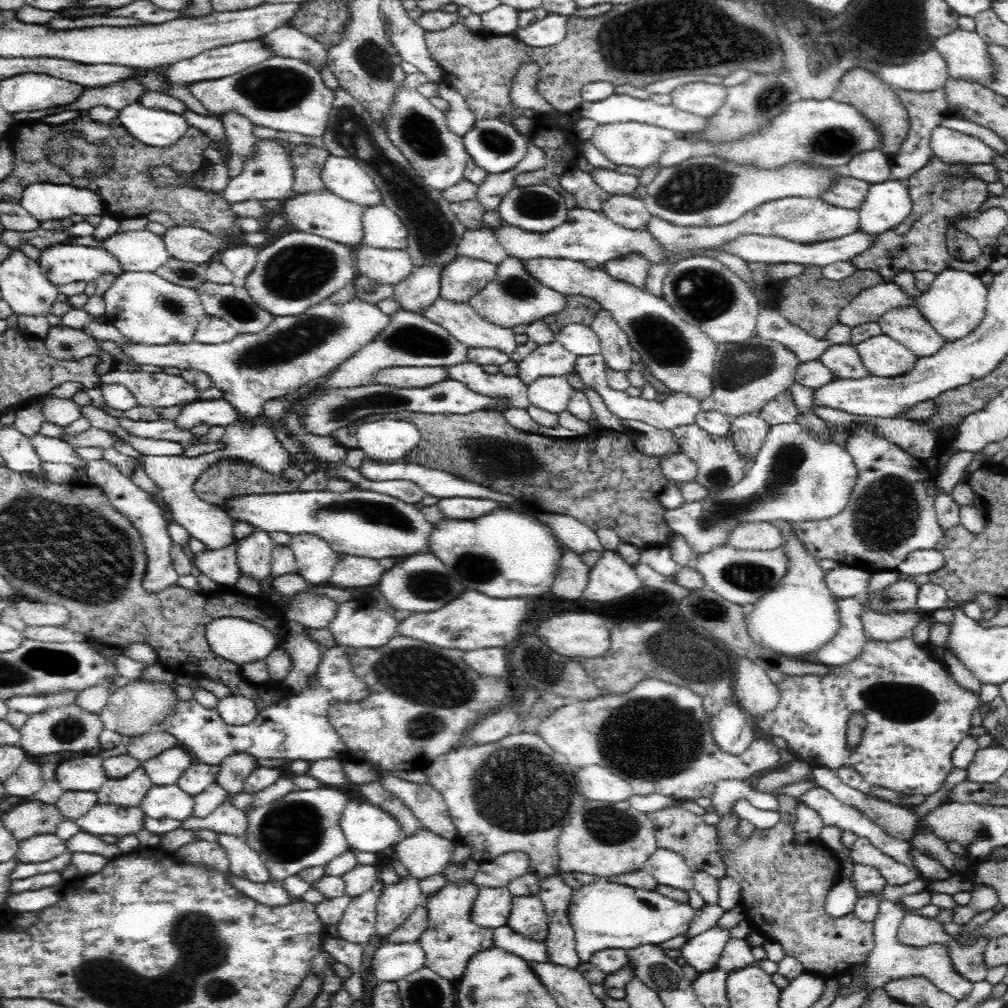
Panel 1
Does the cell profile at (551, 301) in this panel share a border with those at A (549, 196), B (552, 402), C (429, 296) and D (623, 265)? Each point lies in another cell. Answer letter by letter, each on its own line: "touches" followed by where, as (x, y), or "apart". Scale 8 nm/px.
A: apart
B: apart
C: apart
D: apart

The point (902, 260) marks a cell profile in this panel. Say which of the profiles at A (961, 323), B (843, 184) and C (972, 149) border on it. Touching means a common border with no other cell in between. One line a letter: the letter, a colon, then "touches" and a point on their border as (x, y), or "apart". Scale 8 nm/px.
A: touches (957, 268)
B: apart
C: touches (952, 162)

